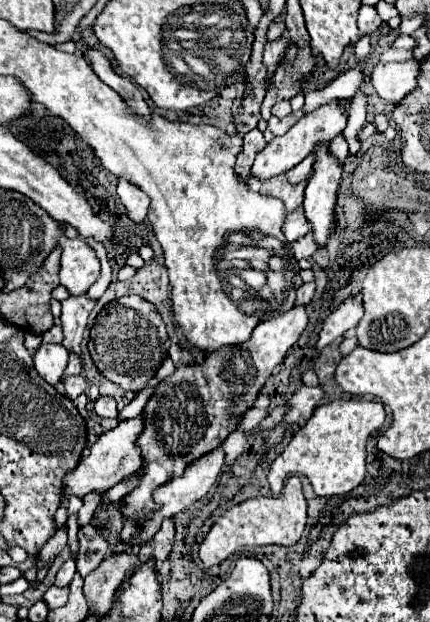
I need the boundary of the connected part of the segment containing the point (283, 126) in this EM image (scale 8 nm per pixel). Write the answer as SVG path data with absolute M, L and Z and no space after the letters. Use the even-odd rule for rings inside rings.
M302 110L292 112L288 118L276 118L276 116L272 116L272 118L268 120L268 130L270 130L274 136L282 136L282 134L286 134L302 116L304 116Z

